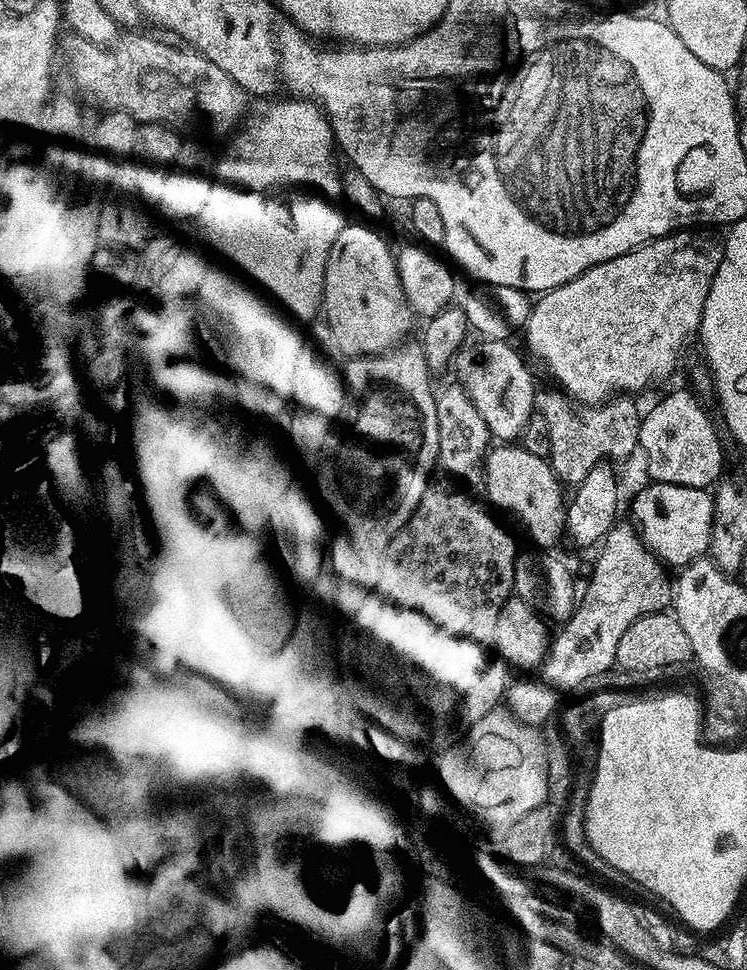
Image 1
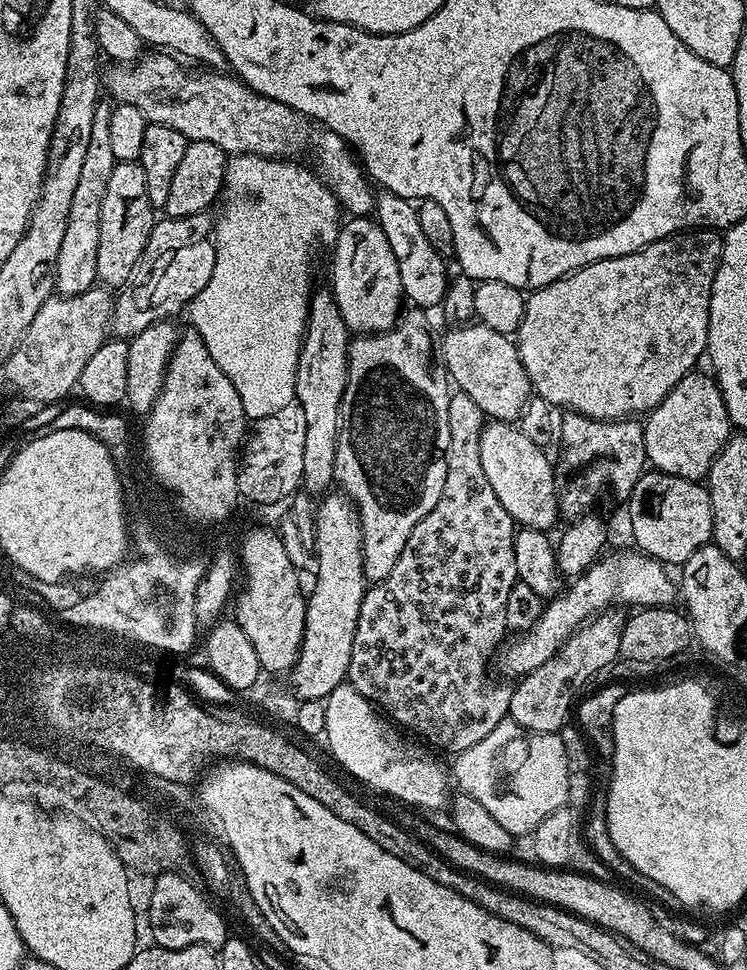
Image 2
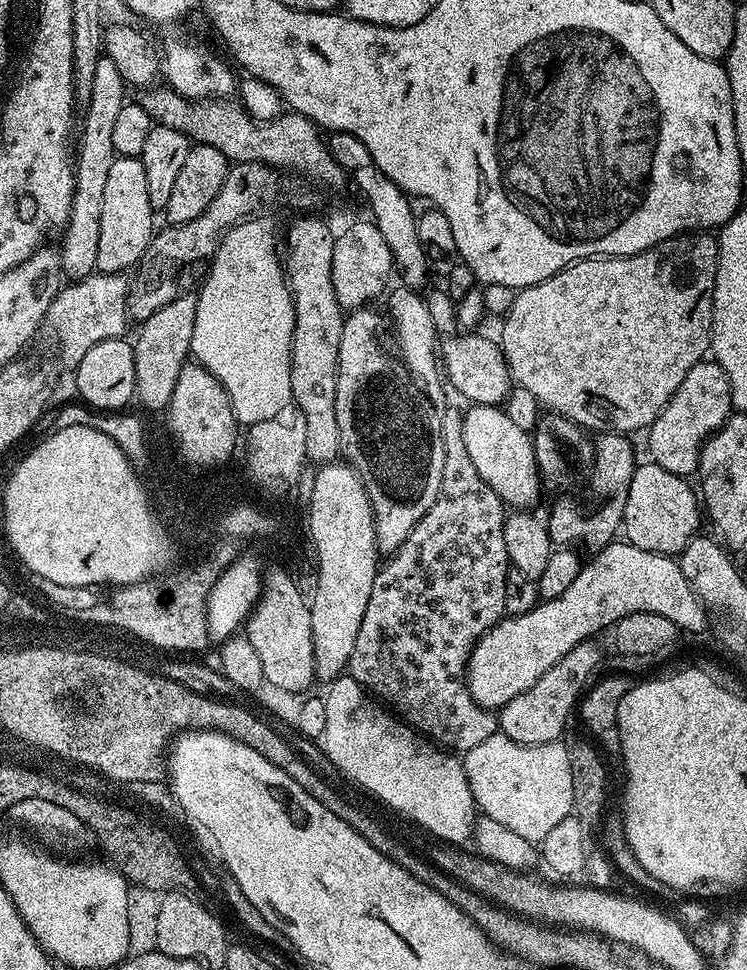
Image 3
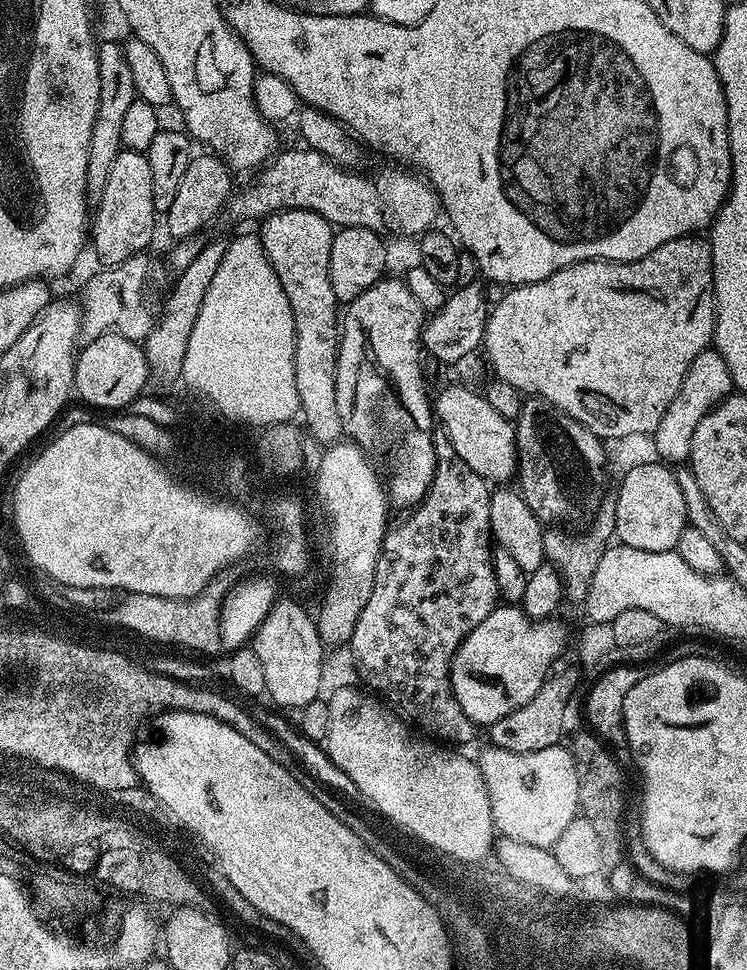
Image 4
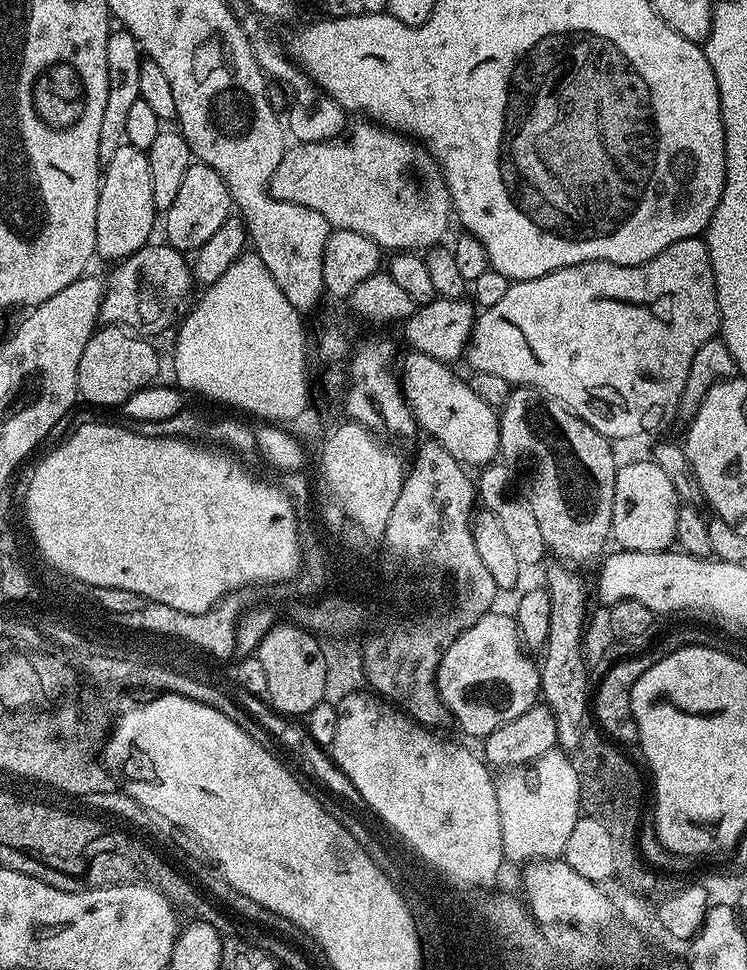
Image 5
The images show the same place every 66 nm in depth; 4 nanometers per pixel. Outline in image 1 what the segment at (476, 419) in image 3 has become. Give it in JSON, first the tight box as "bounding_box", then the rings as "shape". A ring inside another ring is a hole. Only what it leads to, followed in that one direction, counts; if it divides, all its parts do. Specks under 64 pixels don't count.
{"bounding_box":[486,446,565,544],"shape":[[[525,446],[493,447],[486,460],[490,482],[500,500],[528,527],[528,532],[540,544],[552,544],[556,540],[556,508],[565,507],[560,493],[562,481],[551,463],[541,453],[531,452]]]}

